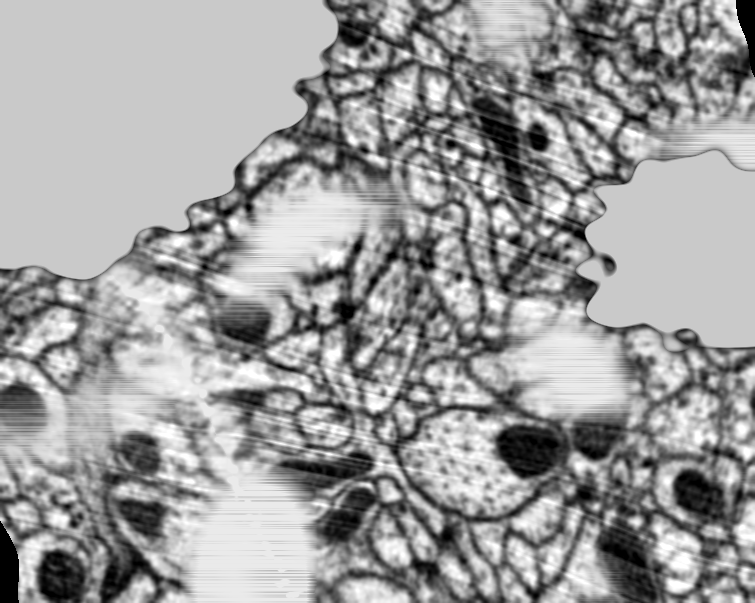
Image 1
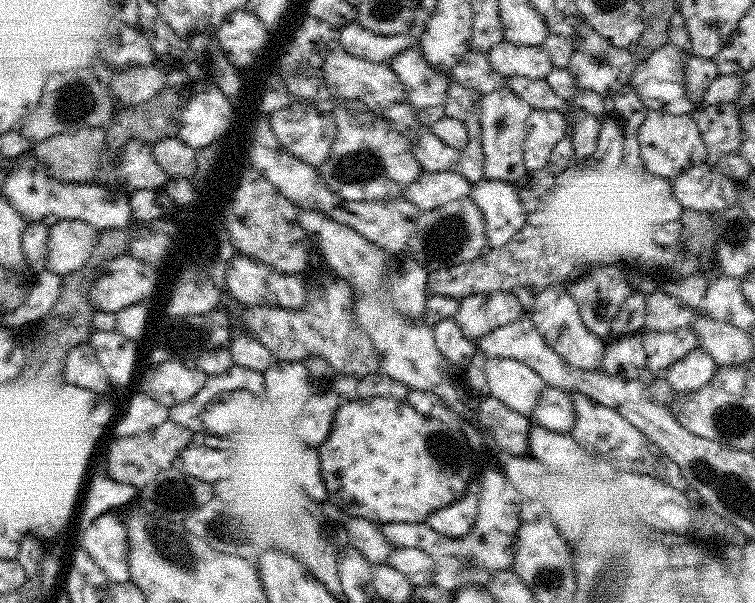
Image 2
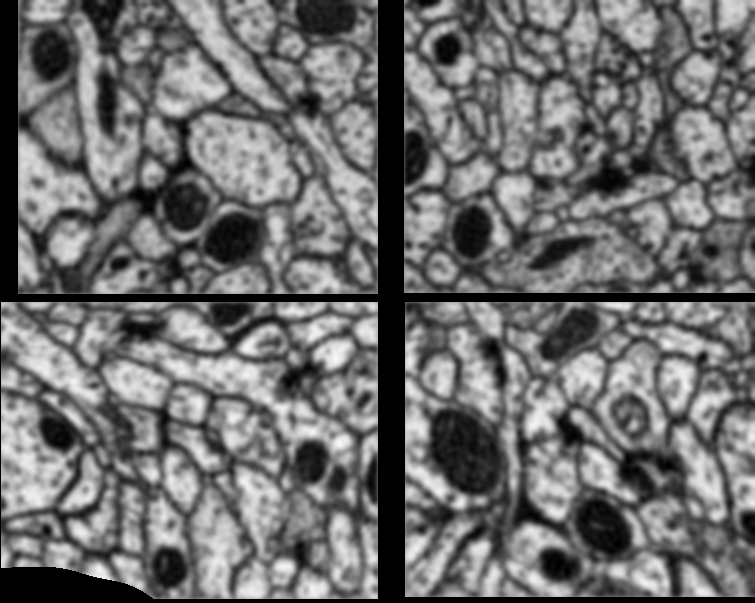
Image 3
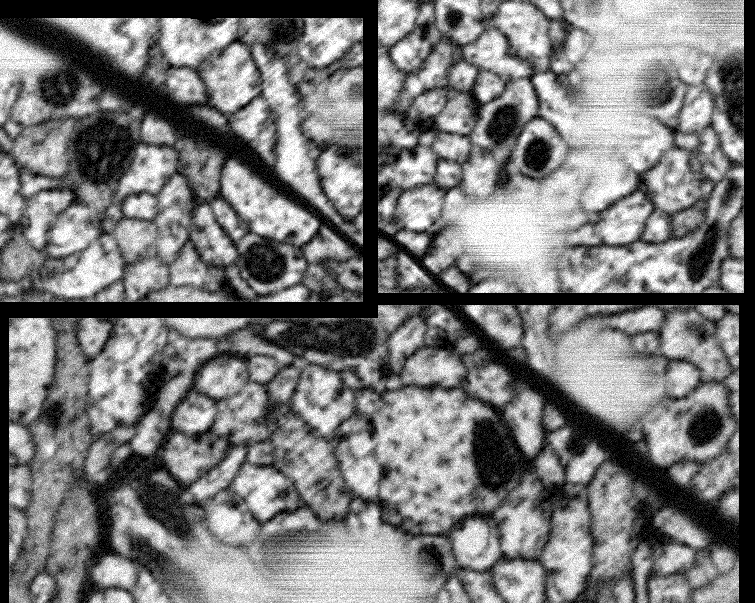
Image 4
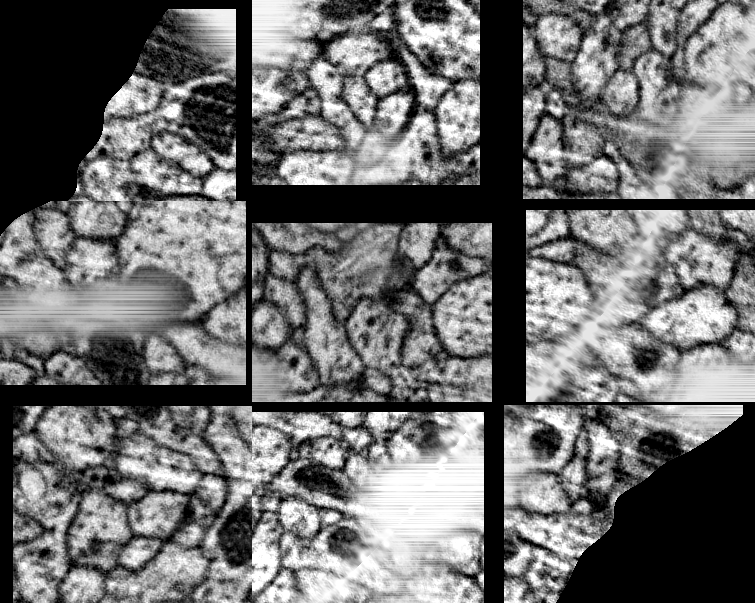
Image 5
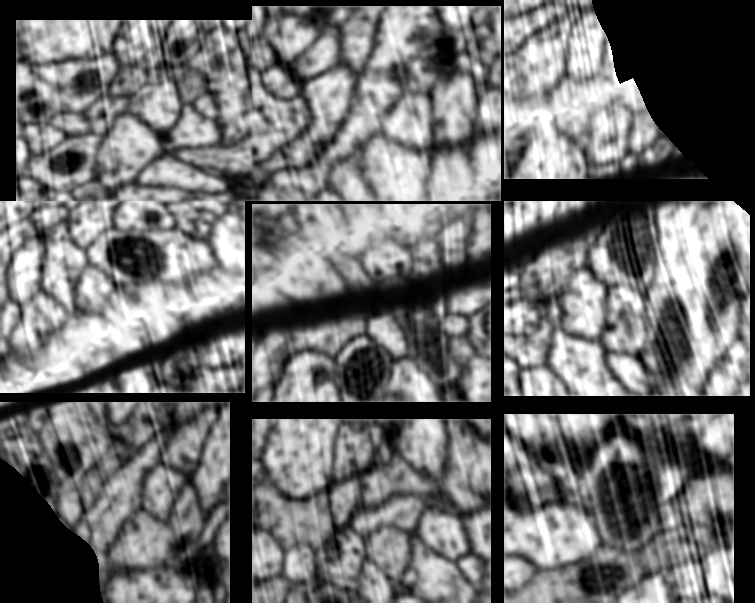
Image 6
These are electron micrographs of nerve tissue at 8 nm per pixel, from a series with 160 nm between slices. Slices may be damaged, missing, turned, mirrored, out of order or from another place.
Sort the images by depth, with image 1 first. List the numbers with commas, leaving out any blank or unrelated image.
1, 5, 4, 6, 2, 3

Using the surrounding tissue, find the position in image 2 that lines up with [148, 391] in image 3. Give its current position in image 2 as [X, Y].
[517, 399]

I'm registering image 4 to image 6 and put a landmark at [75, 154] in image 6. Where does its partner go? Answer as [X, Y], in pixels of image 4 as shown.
[661, 91]

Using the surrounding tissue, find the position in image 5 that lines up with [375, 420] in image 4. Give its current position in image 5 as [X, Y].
[288, 231]

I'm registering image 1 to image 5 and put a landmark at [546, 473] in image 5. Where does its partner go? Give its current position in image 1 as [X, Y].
[370, 15]

